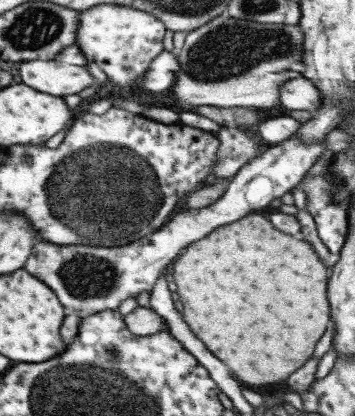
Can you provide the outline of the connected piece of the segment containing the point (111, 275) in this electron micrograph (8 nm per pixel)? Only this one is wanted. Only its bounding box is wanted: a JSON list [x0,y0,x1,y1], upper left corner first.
[23,137,324,313]

